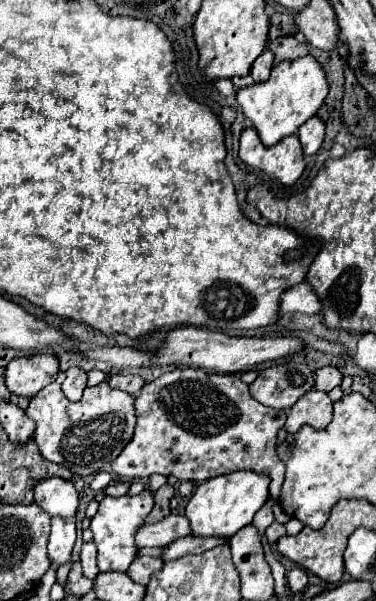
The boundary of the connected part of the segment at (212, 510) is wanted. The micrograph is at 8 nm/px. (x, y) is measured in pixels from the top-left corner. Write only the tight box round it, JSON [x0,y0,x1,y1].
[184,471,268,537]

